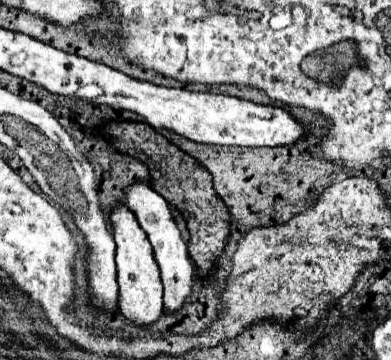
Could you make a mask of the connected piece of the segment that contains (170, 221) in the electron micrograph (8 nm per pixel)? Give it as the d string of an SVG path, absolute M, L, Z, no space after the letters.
M144 181L130 183L128 187L124 187L124 197L126 197L126 205L136 215L140 227L146 231L146 235L152 243L154 257L158 261L158 267L162 273L162 283L164 283L164 311L174 313L184 305L184 299L188 297L188 293L192 289L192 279L194 279L194 265L188 255L188 243L182 239L182 233L176 225L176 219L170 211L170 205L166 203L166 199L162 195L158 195L148 183L144 183Z

